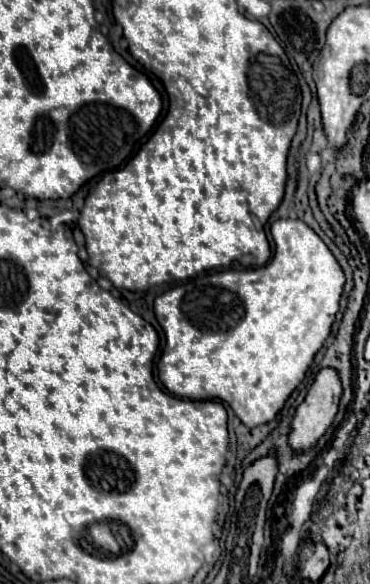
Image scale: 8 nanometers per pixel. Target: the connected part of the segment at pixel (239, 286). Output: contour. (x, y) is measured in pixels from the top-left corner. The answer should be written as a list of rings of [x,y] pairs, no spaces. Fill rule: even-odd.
[[[280,219],[276,223],[272,223],[270,233],[274,237],[276,243],[276,253],[272,257],[272,261],[264,267],[258,269],[228,269],[228,271],[216,271],[216,273],[204,273],[198,275],[198,279],[190,279],[166,293],[162,293],[160,297],[156,297],[154,301],[154,313],[156,319],[160,323],[160,327],[164,329],[166,335],[166,347],[164,353],[160,357],[160,365],[158,365],[158,377],[162,381],[162,385],[176,397],[184,397],[184,399],[192,399],[192,401],[208,401],[208,399],[220,399],[224,403],[228,403],[234,413],[238,415],[238,419],[248,425],[248,427],[256,427],[256,425],[264,425],[268,421],[272,421],[276,417],[276,413],[282,409],[282,405],[286,403],[286,399],[290,397],[290,393],[298,387],[298,383],[304,379],[308,367],[314,361],[314,355],[318,353],[318,349],[322,347],[322,343],[326,341],[326,337],[330,335],[332,323],[336,319],[336,313],[340,309],[340,295],[346,283],[344,271],[340,267],[340,263],[336,261],[336,257],[332,255],[332,251],[328,249],[328,245],[300,219]]]

